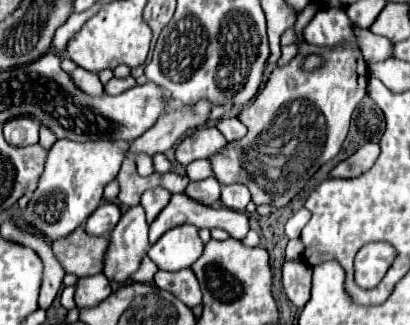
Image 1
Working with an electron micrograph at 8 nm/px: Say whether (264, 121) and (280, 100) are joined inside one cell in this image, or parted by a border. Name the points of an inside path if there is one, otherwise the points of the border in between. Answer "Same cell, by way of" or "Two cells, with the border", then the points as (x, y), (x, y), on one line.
Same cell, by way of (272, 110)

